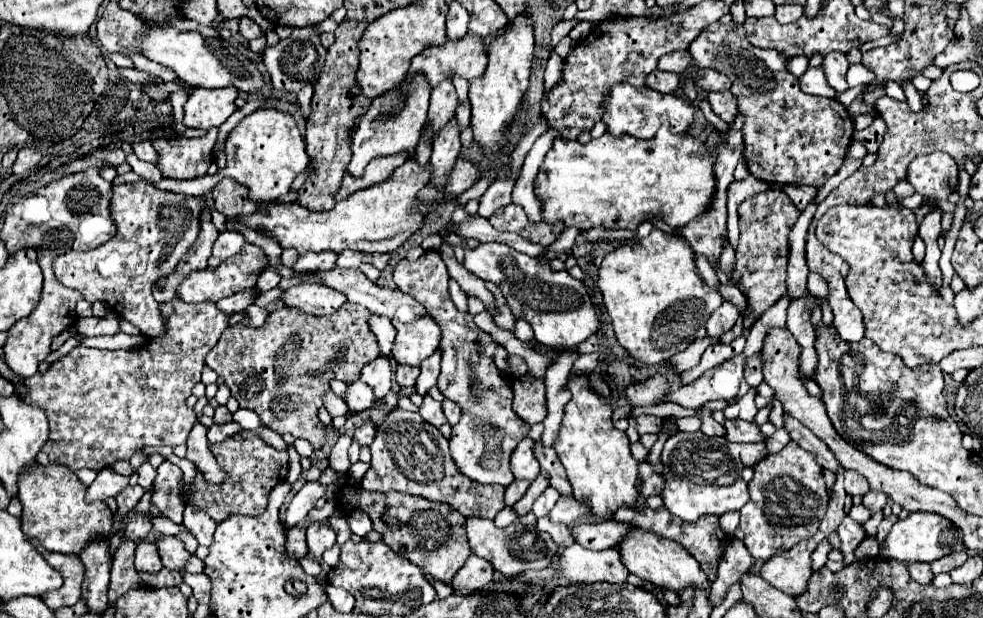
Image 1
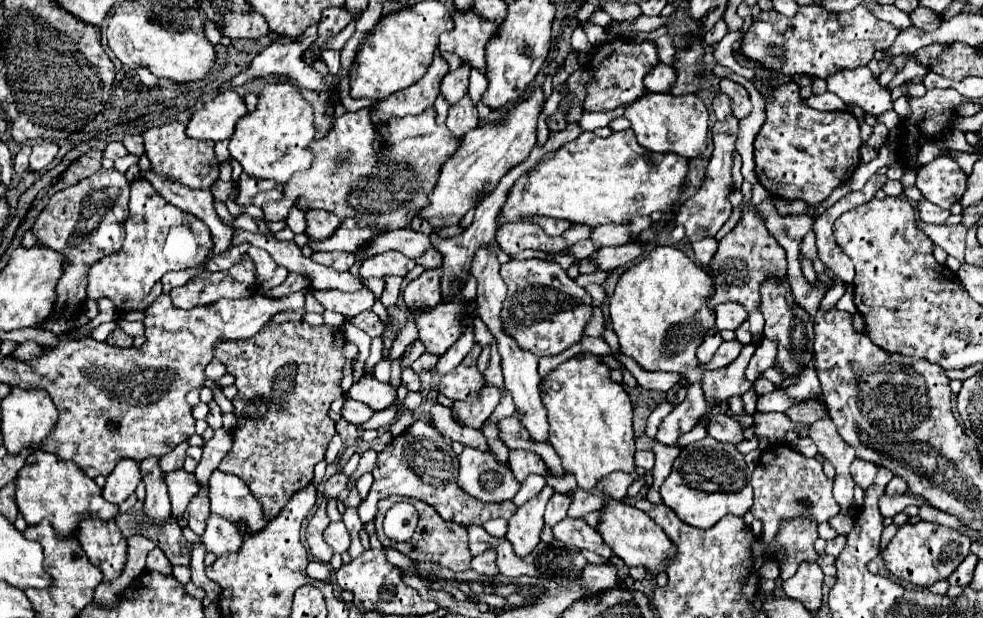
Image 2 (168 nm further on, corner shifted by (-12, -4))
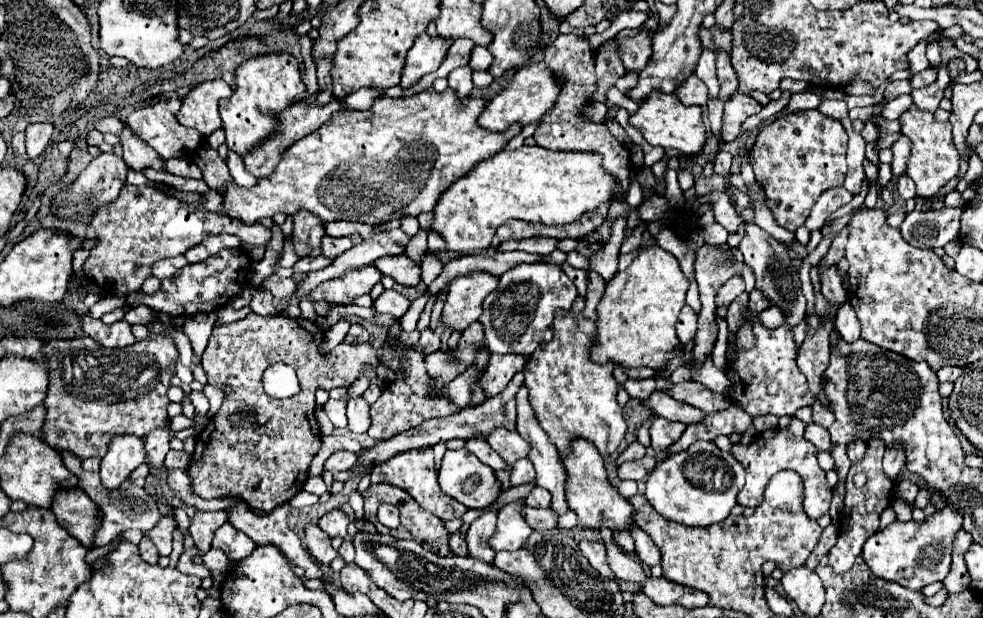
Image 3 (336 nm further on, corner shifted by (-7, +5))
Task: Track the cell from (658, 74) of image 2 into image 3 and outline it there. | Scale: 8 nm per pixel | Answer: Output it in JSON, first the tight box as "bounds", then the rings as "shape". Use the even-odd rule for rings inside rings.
{"bounds":[617,28,651,70],"shape":[[[641,28],[635,36],[617,38],[617,48],[621,50],[621,60],[627,70],[643,70],[651,56],[651,38],[647,36],[647,28]]]}

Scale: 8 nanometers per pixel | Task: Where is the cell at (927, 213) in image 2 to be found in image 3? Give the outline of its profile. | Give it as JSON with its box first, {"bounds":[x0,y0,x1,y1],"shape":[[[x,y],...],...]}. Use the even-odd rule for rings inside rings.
{"bounds":[897,174,915,200],"shape":[[[901,174],[901,176],[897,178],[897,192],[899,192],[899,196],[901,196],[903,200],[915,198],[915,184],[913,184],[913,180],[911,180],[907,174]]]}

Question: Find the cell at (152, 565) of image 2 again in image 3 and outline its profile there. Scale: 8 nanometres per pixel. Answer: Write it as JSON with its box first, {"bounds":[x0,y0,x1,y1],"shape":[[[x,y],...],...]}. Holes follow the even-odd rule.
{"bounds":[139,538,159,564],"shape":[[[143,538],[141,544],[139,544],[139,556],[141,556],[147,564],[157,564],[157,560],[159,560],[157,546],[155,546],[149,538]]]}

